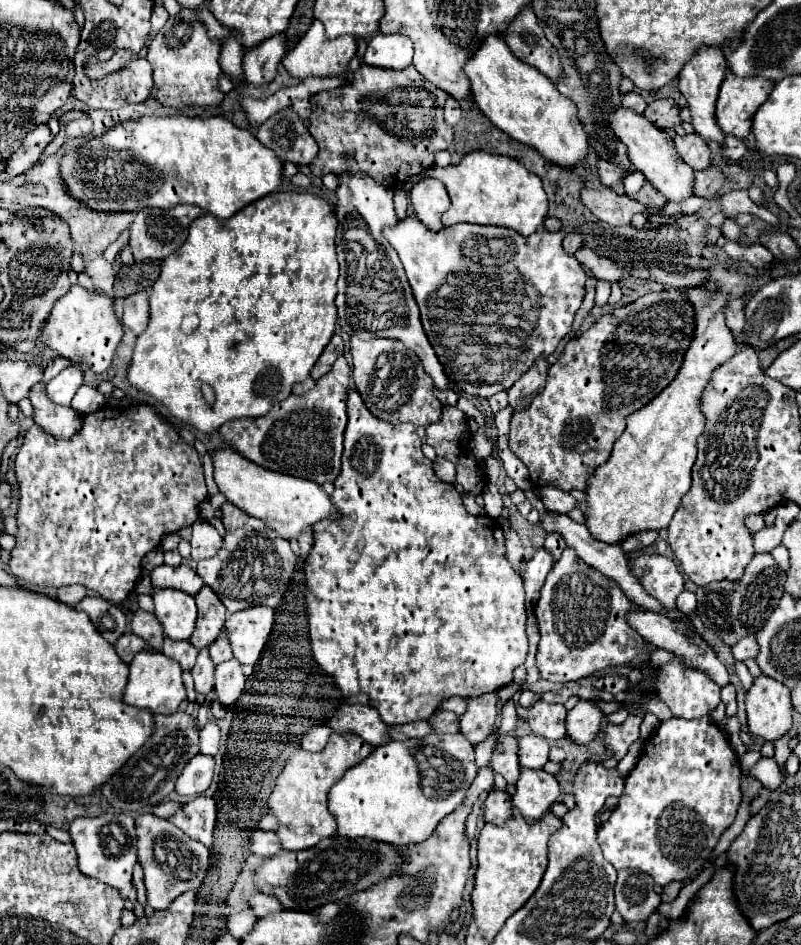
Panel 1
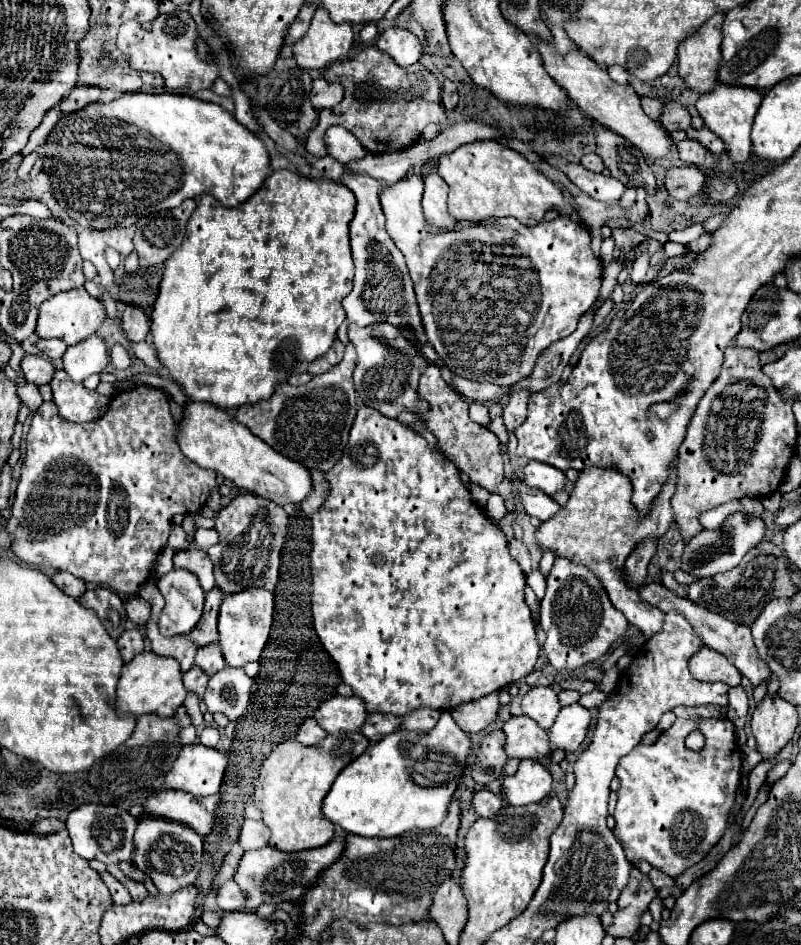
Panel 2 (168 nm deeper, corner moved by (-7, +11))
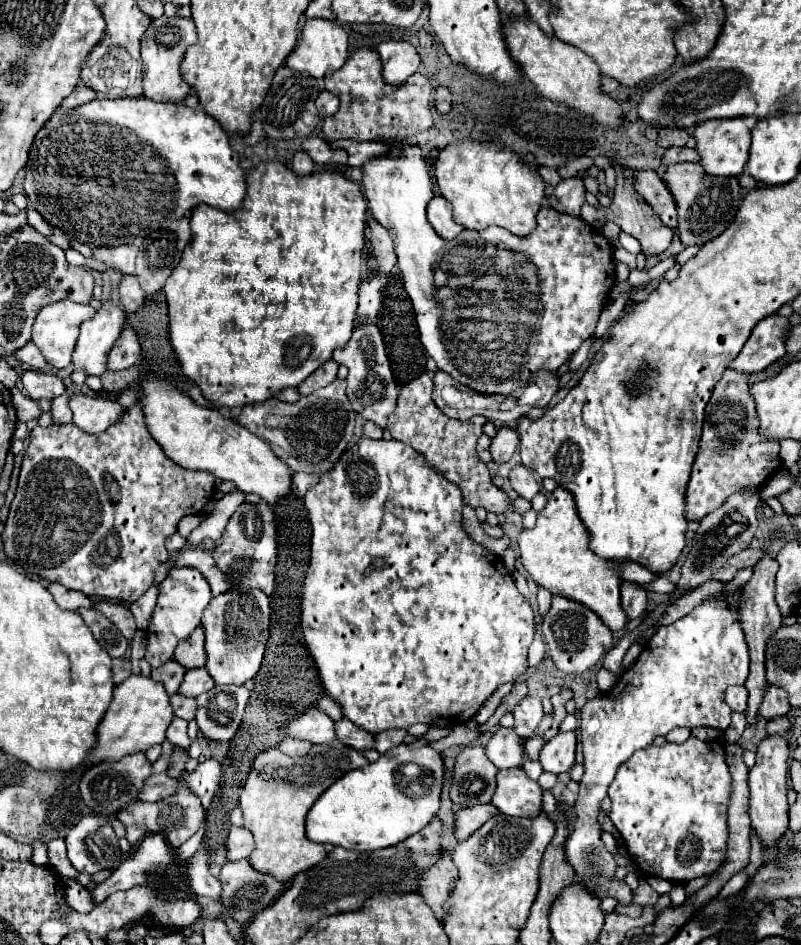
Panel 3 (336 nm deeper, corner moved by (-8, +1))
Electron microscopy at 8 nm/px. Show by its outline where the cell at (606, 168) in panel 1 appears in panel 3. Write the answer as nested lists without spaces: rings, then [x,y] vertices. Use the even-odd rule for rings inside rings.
[[[570,178],[570,180],[562,180],[554,192],[552,198],[556,198],[558,204],[552,204],[554,210],[558,212],[568,212],[572,216],[580,214],[580,206],[586,200],[584,198],[584,182],[582,178]]]

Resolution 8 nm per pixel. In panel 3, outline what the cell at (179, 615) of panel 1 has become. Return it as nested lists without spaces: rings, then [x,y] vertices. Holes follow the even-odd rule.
[[[176,566],[170,570],[166,580],[158,586],[158,600],[156,600],[152,622],[148,626],[148,636],[146,636],[146,656],[144,658],[148,658],[148,664],[152,668],[158,668],[164,662],[172,660],[172,650],[176,648],[176,644],[188,638],[188,634],[192,634],[192,630],[200,626],[200,616],[204,608],[208,606],[210,598],[212,598],[210,586],[196,568]]]

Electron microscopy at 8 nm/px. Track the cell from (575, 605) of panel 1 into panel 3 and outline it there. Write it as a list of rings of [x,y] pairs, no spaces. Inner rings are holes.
[[[552,598],[552,608],[542,620],[542,634],[546,636],[554,664],[562,672],[570,674],[590,670],[612,648],[612,632],[608,626],[604,626],[592,610],[580,606],[578,602],[568,602],[568,598]]]

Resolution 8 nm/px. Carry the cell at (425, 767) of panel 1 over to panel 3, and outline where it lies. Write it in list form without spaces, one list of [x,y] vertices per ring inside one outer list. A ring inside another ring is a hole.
[[[400,744],[366,768],[350,770],[324,790],[316,800],[316,806],[308,810],[306,838],[354,852],[374,852],[396,846],[404,838],[420,832],[436,816],[442,784],[444,764],[434,748],[410,748]]]

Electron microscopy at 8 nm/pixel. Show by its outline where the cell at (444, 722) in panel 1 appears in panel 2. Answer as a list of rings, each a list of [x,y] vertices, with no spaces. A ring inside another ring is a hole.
[[[417,708],[415,712],[409,712],[409,714],[403,718],[401,728],[417,730],[417,732],[427,732],[427,730],[431,730],[431,728],[439,722],[439,716],[441,716],[441,710]]]

